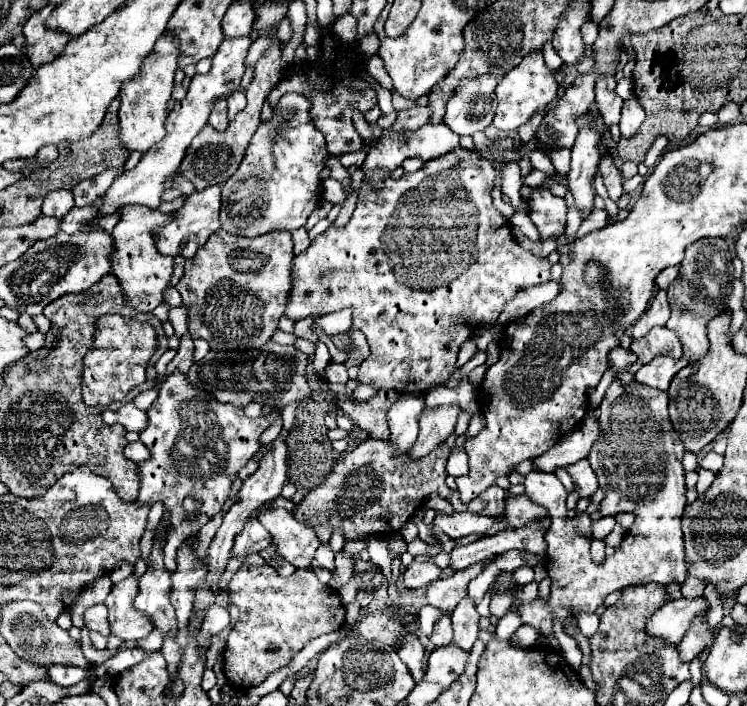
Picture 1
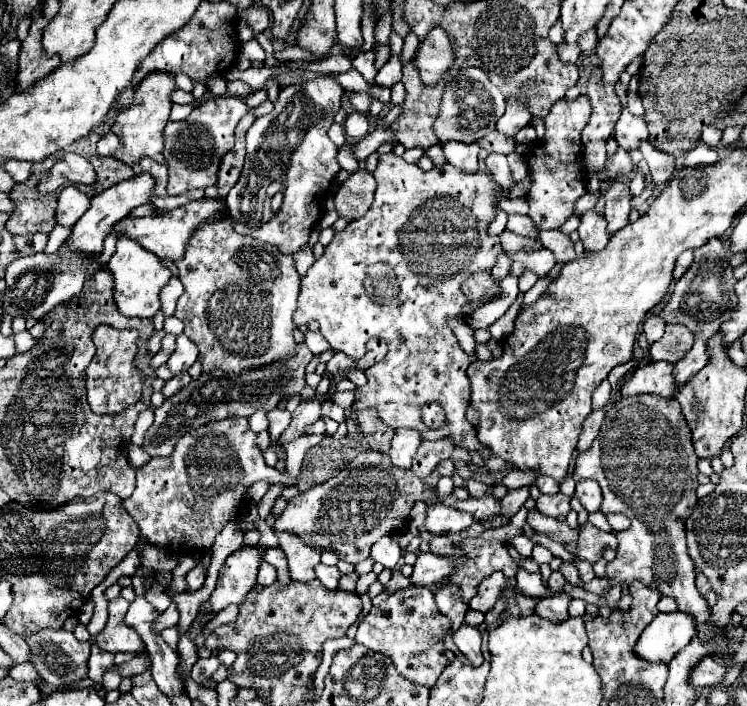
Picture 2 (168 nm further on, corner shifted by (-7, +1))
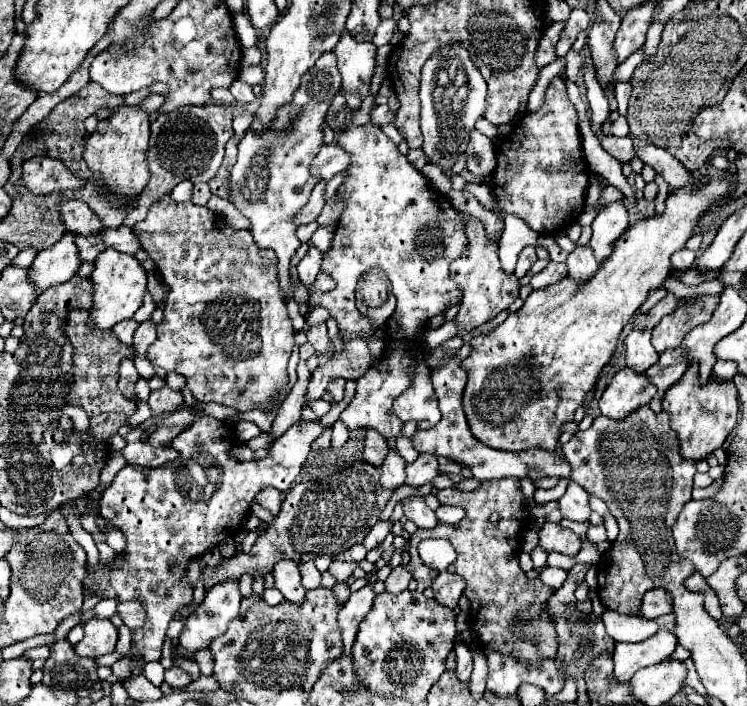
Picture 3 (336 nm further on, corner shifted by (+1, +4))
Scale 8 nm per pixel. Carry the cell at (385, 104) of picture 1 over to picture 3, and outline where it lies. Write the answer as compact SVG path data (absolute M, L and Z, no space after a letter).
M385 19L385 21L381 21L381 25L377 27L377 33L375 33L375 37L373 37L373 45L375 45L375 47L387 45L387 43L391 41L393 29L395 29L395 21L393 21L393 19Z

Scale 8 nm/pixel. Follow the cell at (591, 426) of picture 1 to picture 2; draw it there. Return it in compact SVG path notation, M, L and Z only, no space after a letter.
M513 470L509 472L501 482L507 488L519 488L519 486L531 486L539 476L539 470Z

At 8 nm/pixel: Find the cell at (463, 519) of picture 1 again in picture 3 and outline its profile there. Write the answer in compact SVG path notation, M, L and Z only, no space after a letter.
M405 497L403 511L405 511L405 517L421 529L433 529L437 525L435 511L431 511L421 497Z

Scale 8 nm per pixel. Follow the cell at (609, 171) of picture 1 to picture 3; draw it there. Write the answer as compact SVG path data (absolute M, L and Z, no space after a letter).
M611 203L599 209L595 221L593 221L593 237L589 241L597 263L603 263L609 259L613 251L613 243L625 233L629 227L627 209L623 203Z

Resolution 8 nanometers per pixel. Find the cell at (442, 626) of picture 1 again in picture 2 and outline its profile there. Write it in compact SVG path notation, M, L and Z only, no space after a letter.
M443 584L437 590L437 594L435 594L435 602L437 602L441 614L451 620L451 630L455 632L457 626L461 626L461 622L465 618L465 612L469 610L469 606L465 602L461 602L461 596L459 596L457 586Z

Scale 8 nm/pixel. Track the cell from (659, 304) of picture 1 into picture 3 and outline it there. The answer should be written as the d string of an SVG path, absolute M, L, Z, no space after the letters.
M631 331L625 339L625 363L631 371L647 371L659 355L651 345L651 331Z

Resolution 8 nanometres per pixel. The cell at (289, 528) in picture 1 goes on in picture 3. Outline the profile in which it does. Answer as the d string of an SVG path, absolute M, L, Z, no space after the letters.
M283 559L283 563L277 563L273 569L275 587L283 593L285 601L289 603L303 603L305 601L305 589L301 587L301 575L297 571L297 563L289 563L289 559Z

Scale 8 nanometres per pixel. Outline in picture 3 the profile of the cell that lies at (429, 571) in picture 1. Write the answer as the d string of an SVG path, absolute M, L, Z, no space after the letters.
M365 585L359 591L351 593L349 601L339 611L339 625L341 625L341 639L343 639L345 655L351 653L351 647L353 647L357 631L359 631L359 623L365 619L367 611L373 603L373 597L375 597L373 587Z

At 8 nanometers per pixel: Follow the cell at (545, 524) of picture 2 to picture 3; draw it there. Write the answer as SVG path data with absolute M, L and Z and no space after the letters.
M545 523L539 531L539 547L545 553L563 553L573 557L579 553L581 541L573 531L563 529L561 525L555 523Z

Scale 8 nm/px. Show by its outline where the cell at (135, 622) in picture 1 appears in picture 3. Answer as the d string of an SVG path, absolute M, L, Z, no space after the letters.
M91 619L85 625L85 637L75 645L79 657L101 657L111 653L117 643L117 627L111 621Z

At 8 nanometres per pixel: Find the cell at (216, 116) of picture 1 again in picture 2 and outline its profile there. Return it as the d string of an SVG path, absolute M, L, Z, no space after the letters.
M213 96L199 104L187 120L169 122L165 126L165 158L169 168L169 194L177 196L193 188L213 186L217 180L217 166L221 154L233 148L233 130L237 122L245 116L247 106L235 96Z

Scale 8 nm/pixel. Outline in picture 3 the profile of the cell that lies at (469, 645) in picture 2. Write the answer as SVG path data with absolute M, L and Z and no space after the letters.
M465 643L455 645L455 657L457 657L457 679L461 683L467 683L473 671L473 655L471 649Z

